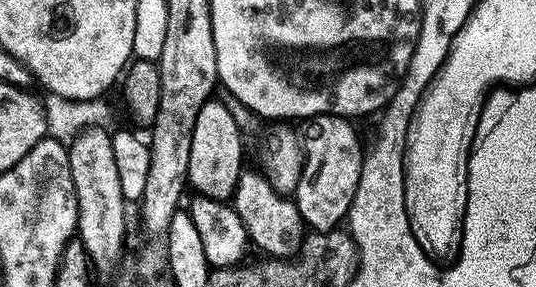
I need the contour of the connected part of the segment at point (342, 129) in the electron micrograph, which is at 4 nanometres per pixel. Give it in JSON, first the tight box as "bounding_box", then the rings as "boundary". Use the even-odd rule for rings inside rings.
{"bounding_box":[292,116,364,232],"boundary":[[[312,116],[305,121],[300,135],[304,157],[302,173],[292,199],[302,215],[303,225],[315,232],[333,232],[350,215],[352,198],[360,182],[364,148],[358,141],[358,132],[345,116]]]}

